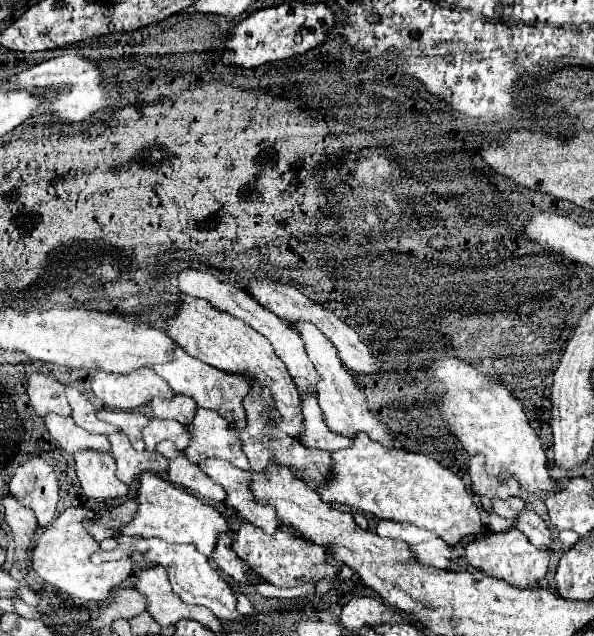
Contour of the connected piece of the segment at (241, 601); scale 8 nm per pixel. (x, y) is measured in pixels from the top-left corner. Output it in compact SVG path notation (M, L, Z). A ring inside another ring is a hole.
M235 592L235 596L237 599L237 610L241 612L243 615L252 615L259 613L253 605L251 604L250 600L242 593Z

